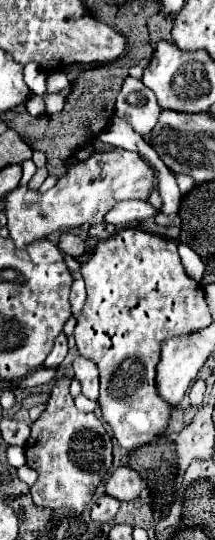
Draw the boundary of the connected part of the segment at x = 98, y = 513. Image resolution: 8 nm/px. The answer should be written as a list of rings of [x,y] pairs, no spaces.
[[[102,495],[100,499],[94,501],[92,505],[92,511],[90,511],[90,517],[94,521],[100,521],[100,523],[108,523],[114,519],[114,515],[118,513],[118,507],[120,507],[120,501],[110,497],[110,495]]]

